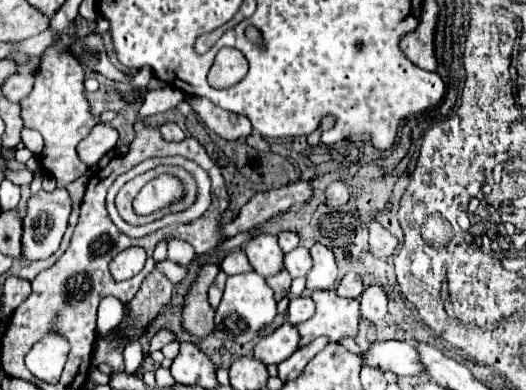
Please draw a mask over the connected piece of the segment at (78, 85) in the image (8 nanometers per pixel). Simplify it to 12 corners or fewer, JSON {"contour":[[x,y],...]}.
{"contour":[[58,41],[20,101],[44,137],[40,165],[66,187],[88,171],[76,145],[98,125],[84,69]]}

